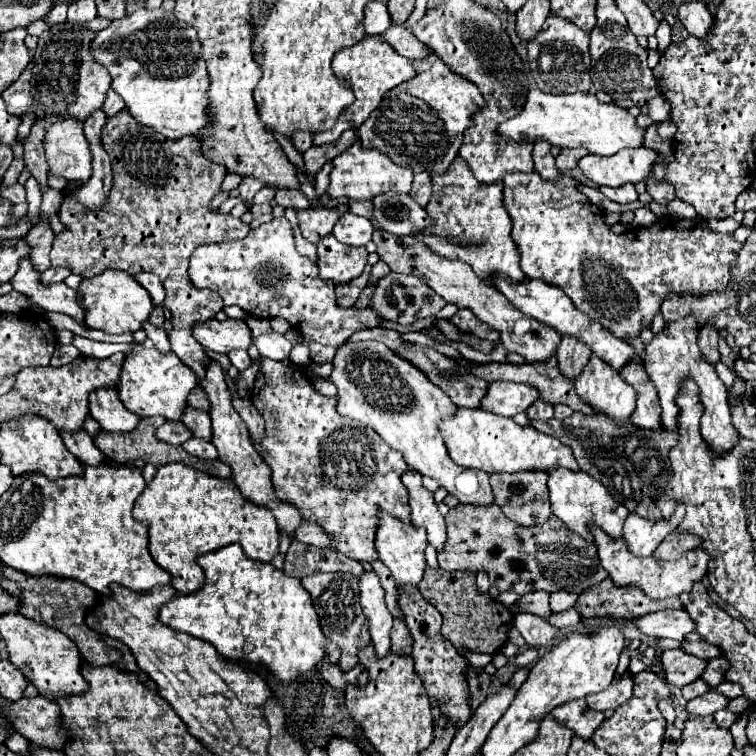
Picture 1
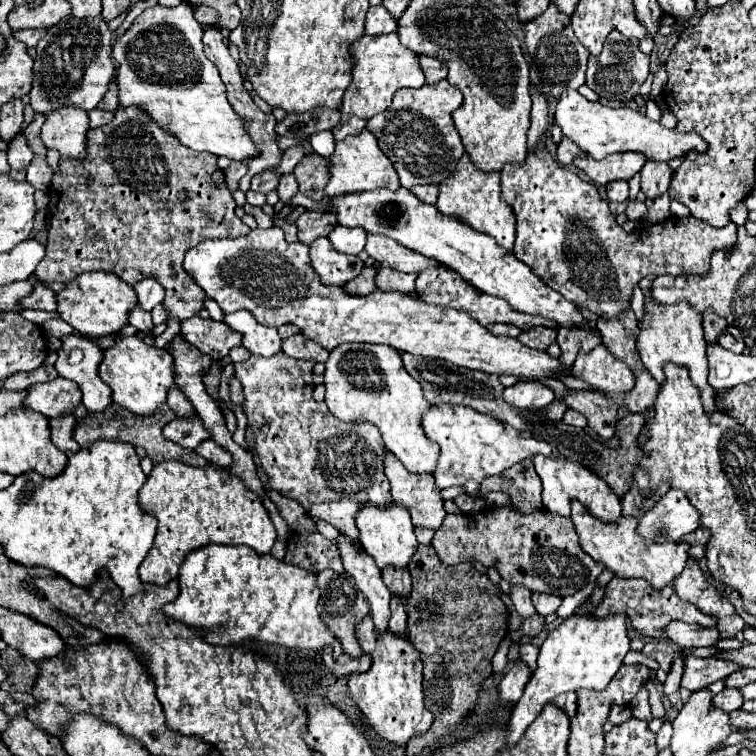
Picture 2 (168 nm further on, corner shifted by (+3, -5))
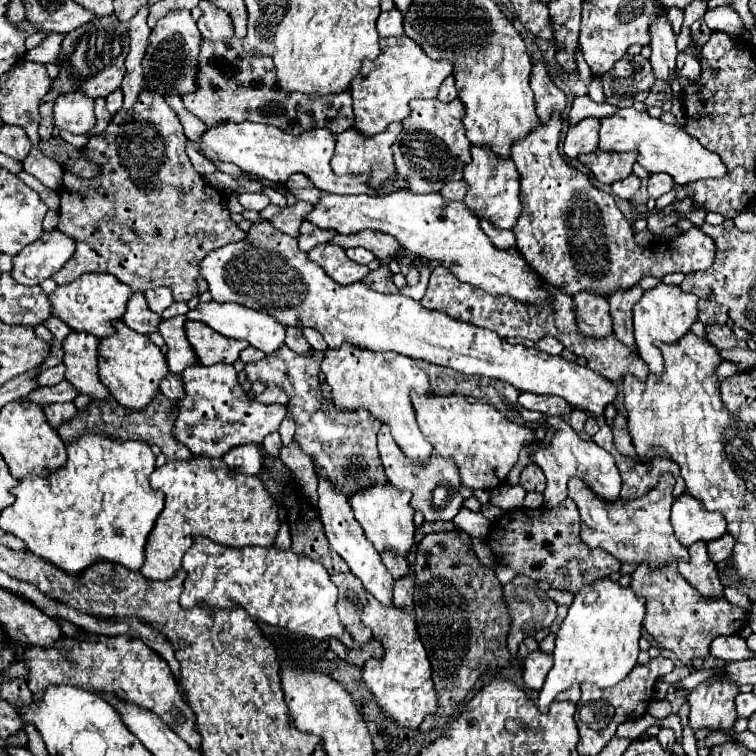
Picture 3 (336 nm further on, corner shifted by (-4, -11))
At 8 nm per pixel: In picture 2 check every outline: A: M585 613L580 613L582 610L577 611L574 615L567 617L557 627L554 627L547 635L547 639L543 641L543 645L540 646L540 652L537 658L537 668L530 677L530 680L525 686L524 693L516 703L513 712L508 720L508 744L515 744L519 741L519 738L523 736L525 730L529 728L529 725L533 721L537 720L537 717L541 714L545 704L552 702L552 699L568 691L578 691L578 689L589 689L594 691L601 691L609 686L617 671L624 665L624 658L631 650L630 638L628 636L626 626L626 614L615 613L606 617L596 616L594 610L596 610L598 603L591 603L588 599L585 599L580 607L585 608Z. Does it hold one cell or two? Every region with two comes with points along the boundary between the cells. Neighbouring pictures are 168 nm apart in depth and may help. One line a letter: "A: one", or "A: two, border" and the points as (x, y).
A: one

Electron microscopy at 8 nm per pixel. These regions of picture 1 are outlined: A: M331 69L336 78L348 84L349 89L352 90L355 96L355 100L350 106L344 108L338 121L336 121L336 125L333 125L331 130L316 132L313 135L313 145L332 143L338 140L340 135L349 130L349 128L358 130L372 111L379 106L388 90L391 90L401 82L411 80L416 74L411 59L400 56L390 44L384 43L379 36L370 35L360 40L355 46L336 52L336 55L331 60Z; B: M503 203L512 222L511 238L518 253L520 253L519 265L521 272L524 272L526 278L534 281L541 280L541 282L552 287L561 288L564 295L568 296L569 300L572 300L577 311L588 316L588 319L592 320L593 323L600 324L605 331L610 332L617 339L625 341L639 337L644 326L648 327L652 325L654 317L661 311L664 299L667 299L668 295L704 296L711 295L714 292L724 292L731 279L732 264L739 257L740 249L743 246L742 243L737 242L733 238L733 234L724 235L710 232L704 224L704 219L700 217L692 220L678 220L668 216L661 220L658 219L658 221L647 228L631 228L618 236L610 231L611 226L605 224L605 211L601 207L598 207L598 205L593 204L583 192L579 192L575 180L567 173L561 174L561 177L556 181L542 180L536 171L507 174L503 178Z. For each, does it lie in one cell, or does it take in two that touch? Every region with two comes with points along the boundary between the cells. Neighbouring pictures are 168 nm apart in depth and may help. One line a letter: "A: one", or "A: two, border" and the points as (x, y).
A: one
B: one

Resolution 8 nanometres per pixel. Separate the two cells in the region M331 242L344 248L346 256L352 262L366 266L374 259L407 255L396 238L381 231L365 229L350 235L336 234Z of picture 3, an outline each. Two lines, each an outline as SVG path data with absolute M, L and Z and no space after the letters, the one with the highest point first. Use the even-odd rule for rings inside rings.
M365 229L365 231L357 231L357 233L350 235L336 234L331 239L331 242L344 248L344 250L349 249L349 247L363 247L368 251L372 251L375 259L407 255L407 252L400 246L396 238L381 231Z
M349 247L349 249L345 250L345 253L352 262L366 266L375 259L372 251L368 251L368 249L364 249L363 247Z

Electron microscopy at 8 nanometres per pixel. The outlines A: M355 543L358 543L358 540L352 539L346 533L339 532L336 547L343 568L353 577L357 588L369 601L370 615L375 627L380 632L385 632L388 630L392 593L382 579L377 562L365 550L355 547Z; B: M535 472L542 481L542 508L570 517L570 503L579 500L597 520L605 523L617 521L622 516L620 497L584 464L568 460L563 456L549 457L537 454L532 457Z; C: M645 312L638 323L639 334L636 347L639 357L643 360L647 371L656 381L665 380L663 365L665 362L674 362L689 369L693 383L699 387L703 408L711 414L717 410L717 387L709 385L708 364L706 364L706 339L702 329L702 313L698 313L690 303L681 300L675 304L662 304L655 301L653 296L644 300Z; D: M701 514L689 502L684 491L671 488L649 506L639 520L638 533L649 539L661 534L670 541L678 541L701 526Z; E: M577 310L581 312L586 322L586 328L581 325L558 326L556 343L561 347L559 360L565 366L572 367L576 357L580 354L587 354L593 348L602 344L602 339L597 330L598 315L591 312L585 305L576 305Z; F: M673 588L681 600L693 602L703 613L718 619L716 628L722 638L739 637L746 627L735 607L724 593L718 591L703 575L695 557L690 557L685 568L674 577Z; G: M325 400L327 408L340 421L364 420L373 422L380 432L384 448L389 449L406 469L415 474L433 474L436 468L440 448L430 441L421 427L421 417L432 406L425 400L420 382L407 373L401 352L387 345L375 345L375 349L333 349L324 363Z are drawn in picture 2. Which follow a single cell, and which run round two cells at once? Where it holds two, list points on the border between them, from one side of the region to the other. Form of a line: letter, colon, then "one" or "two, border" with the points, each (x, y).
A: one
B: one
C: one
D: one
E: one
F: one
G: one

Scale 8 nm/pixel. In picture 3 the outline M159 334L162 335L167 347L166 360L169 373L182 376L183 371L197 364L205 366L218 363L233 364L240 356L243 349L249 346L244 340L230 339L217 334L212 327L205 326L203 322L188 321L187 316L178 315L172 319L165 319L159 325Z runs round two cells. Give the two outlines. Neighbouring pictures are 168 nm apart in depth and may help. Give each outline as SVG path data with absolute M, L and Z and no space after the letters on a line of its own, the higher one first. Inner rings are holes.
M178 315L172 319L165 319L159 325L159 334L162 335L167 347L166 360L169 373L182 376L183 371L199 364L196 353L186 338L185 323L187 316Z
M186 321L186 338L192 346L199 364L209 366L218 363L233 364L243 349L249 346L244 340L230 339L217 334L203 322Z

